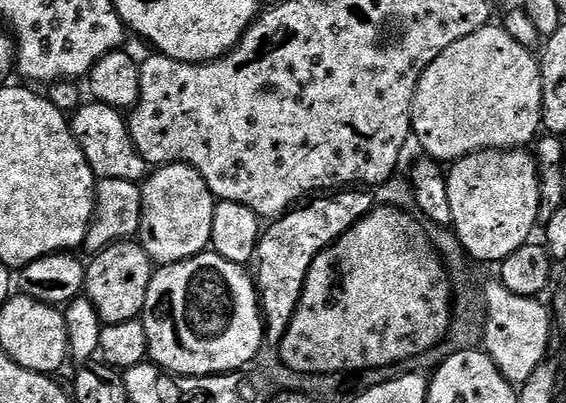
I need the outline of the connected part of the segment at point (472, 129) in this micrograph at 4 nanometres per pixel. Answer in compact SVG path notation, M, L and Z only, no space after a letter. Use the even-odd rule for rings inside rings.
M489 23L483 29L450 43L420 76L412 100L412 131L420 140L423 152L433 161L455 163L461 157L481 151L503 151L528 147L537 140L542 129L542 75L539 60L529 49L514 43L499 24Z

